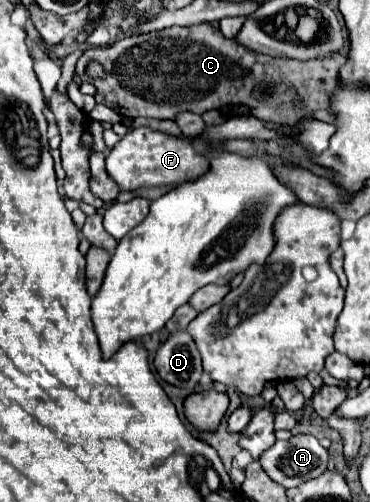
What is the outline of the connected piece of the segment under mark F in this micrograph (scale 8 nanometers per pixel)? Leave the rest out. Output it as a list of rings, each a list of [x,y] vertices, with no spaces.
[[[150,128],[130,130],[106,156],[106,172],[120,186],[120,190],[136,192],[140,188],[152,186],[178,186],[184,182],[198,180],[208,172],[208,162],[202,158],[188,142],[166,136],[162,132],[152,132]]]

